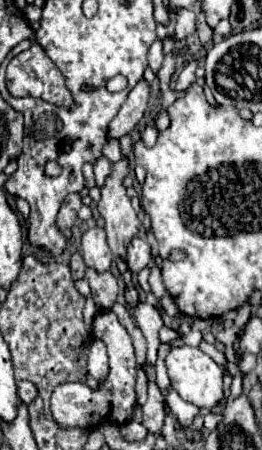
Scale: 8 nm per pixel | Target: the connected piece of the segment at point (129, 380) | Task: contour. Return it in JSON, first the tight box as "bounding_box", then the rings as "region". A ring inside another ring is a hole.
{"bounding_box":[51,310,137,430],"region":[[[103,310],[95,316],[93,336],[103,340],[105,346],[107,346],[109,374],[105,376],[103,382],[97,384],[95,390],[85,386],[85,384],[77,384],[77,382],[59,384],[53,390],[51,414],[53,414],[55,422],[61,428],[89,428],[89,430],[95,430],[105,422],[113,422],[113,424],[121,426],[121,424],[127,424],[133,416],[133,408],[135,408],[137,398],[135,398],[135,354],[133,354],[131,336],[119,324],[117,316],[111,310]]]}

